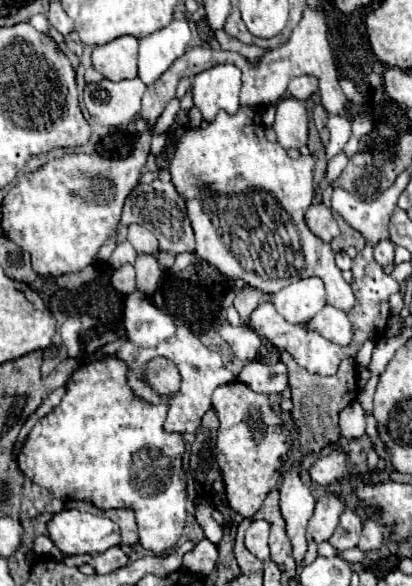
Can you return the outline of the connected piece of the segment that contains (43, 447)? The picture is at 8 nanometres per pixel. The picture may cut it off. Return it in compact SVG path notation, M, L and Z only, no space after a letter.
M103 356L85 362L83 368L79 366L67 380L61 404L41 418L29 432L17 462L29 480L51 490L59 500L85 500L99 510L133 510L141 546L153 552L165 552L181 538L187 518L187 482L181 468L185 440L183 434L167 432L163 428L169 406L137 398L127 384L127 372L129 366L117 356Z

